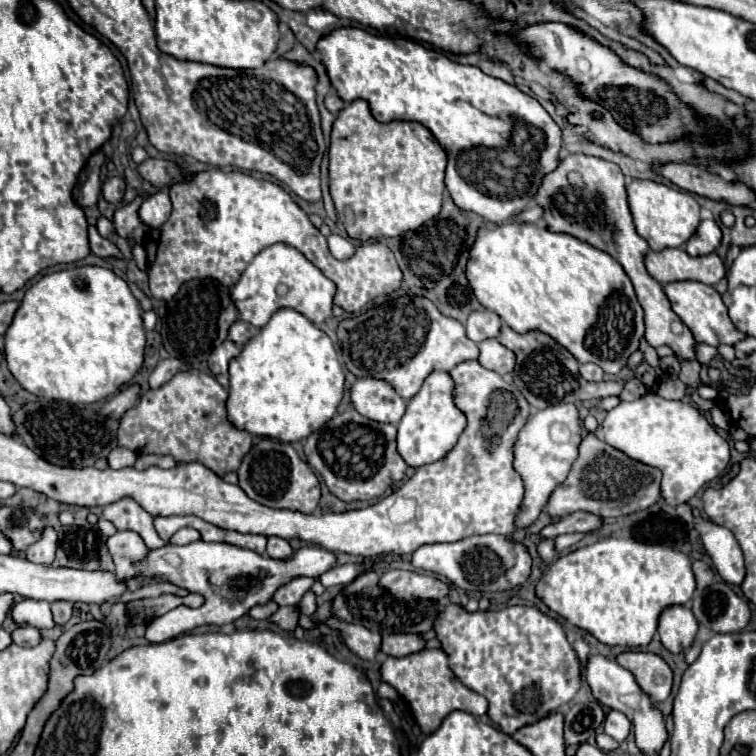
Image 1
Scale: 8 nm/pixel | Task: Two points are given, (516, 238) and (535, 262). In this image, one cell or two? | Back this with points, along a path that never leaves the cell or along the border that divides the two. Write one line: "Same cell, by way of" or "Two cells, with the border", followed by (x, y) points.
Same cell, by way of (522, 248)

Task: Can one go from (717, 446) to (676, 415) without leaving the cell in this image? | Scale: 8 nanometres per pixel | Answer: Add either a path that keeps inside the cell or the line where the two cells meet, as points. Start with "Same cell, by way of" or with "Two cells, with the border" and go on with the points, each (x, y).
Same cell, by way of (683, 425)

